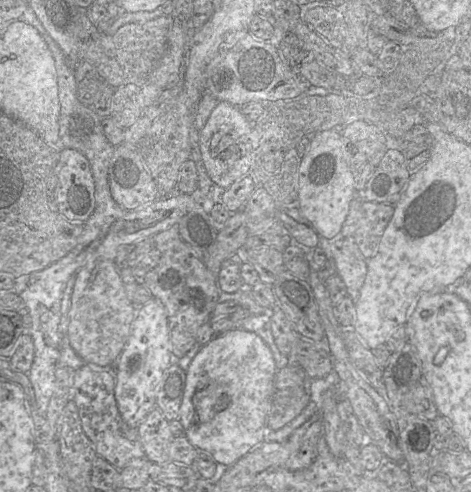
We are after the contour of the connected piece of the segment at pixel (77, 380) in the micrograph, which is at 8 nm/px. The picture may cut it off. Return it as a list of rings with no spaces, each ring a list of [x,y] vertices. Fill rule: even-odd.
[[[85,363],[74,371],[72,401],[78,408],[83,431],[93,443],[97,455],[121,470],[132,459],[144,458],[145,454],[138,429],[129,427],[121,418],[114,395],[115,383],[114,369],[95,367]]]

